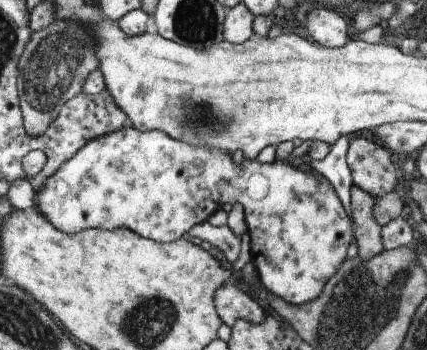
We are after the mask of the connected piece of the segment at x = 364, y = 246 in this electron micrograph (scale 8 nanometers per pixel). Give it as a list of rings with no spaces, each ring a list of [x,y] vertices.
[[[360,187],[350,189],[350,207],[352,207],[352,221],[354,221],[354,239],[358,245],[360,261],[370,261],[374,255],[384,251],[380,239],[380,225],[374,219],[374,205],[376,197],[364,193]]]

